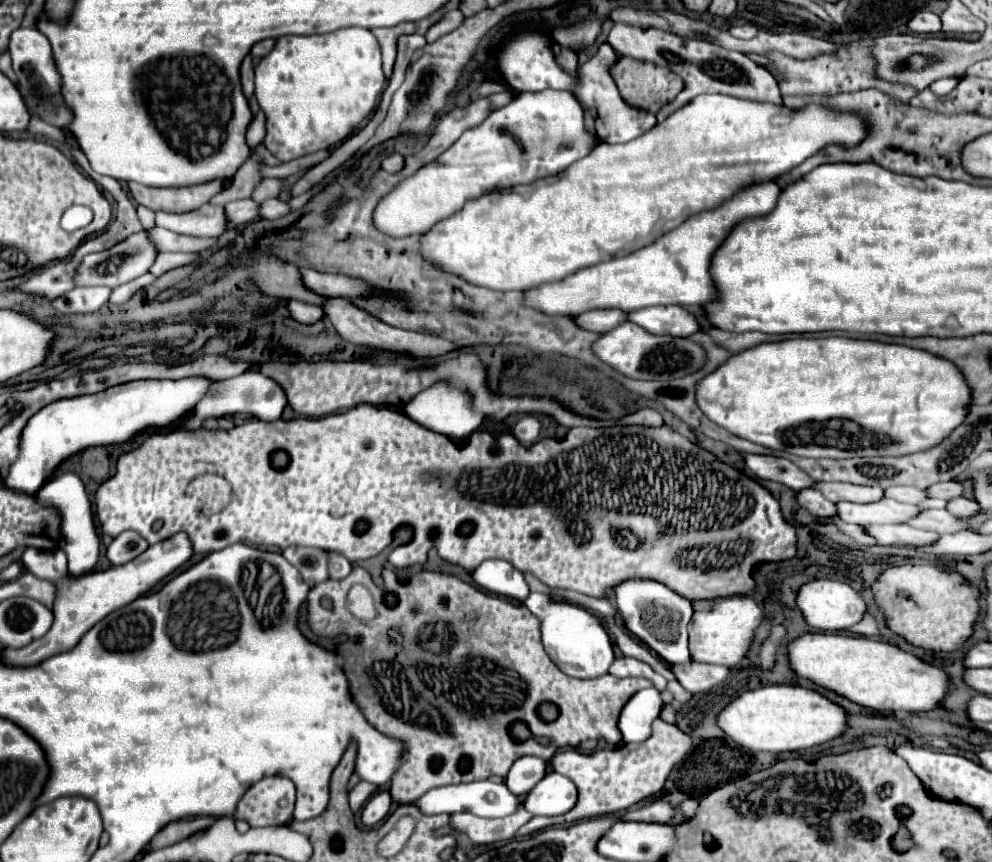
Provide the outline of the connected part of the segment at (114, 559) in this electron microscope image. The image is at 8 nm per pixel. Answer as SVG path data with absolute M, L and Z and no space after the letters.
M123 531L107 547L107 559L111 561L111 565L125 565L141 555L147 547L149 543L145 541L145 537L135 531Z

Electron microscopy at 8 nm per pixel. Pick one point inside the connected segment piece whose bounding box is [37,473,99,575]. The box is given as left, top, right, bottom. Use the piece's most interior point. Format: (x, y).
(67, 493)

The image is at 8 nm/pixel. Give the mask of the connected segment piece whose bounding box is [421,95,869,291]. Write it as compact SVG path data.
M699 95L691 103L687 103L685 107L675 111L673 115L669 115L663 123L657 123L655 127L651 127L647 133L643 133L641 137L637 137L631 143L625 143L625 145L599 143L587 157L583 157L583 159L575 161L573 165L569 165L567 173L545 177L545 179L533 181L529 185L517 185L517 187L511 187L511 189L493 191L493 193L487 193L487 195L479 197L479 199L467 201L465 207L459 213L439 221L435 227L431 227L423 235L421 253L431 263L439 265L441 269L445 269L449 273L455 273L455 275L467 279L473 285L481 285L481 287L495 289L495 291L527 291L527 289L539 287L543 283L561 281L563 277L567 277L567 275L571 275L571 273L575 273L579 269L603 263L603 261L607 261L607 259L611 259L611 257L615 257L615 255L619 255L623 251L627 255L627 253L633 253L635 249L641 249L643 245L651 245L663 233L669 233L679 223L683 223L687 217L697 215L697 213L707 211L707 209L715 209L715 205L721 205L721 201L731 199L735 193L739 193L747 185L753 185L757 181L775 181L783 173L799 167L805 159L809 159L815 153L819 153L819 149L823 149L827 145L843 145L843 147L849 149L849 147L859 145L867 135L869 135L869 121L863 115L855 113L855 111L837 111L833 107L825 107L825 105L817 105L817 103L809 103L803 109L789 109L785 105L747 101L747 99L739 99L739 97L731 97L731 95Z

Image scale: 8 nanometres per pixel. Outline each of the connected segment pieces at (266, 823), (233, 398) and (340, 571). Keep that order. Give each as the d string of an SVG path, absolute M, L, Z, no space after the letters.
M281 775L265 777L241 797L235 809L235 819L247 821L251 827L279 827L293 819L293 807L293 781Z
M247 371L239 377L233 377L233 379L227 379L227 381L219 381L213 385L213 389L209 391L209 395L197 403L195 411L179 425L179 429L185 429L185 431L199 431L203 429L203 423L207 419L219 419L219 417L225 417L225 415L235 415L235 413L245 413L245 415L253 415L257 419L263 419L263 421L277 421L283 413L287 405L287 397L285 397L285 391L269 377L261 375L259 371Z
M329 553L329 573L331 579L345 579L351 573L353 565L339 553Z

